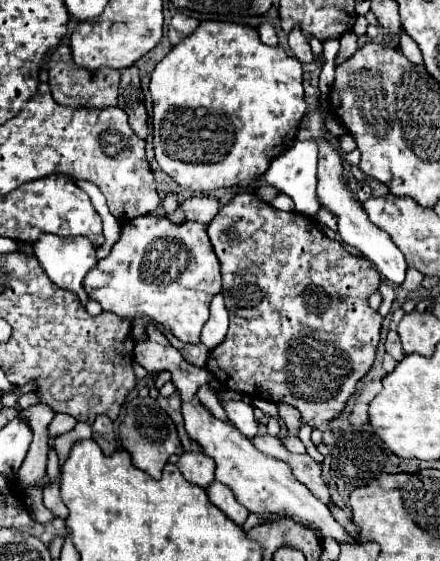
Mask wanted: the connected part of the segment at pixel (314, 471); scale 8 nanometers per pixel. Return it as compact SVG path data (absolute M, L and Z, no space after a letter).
M291 454L291 456L285 456L285 460L289 462L291 470L293 470L293 476L305 484L309 488L309 492L321 500L323 504L329 504L331 502L331 494L321 478L321 464L317 464L309 454Z

